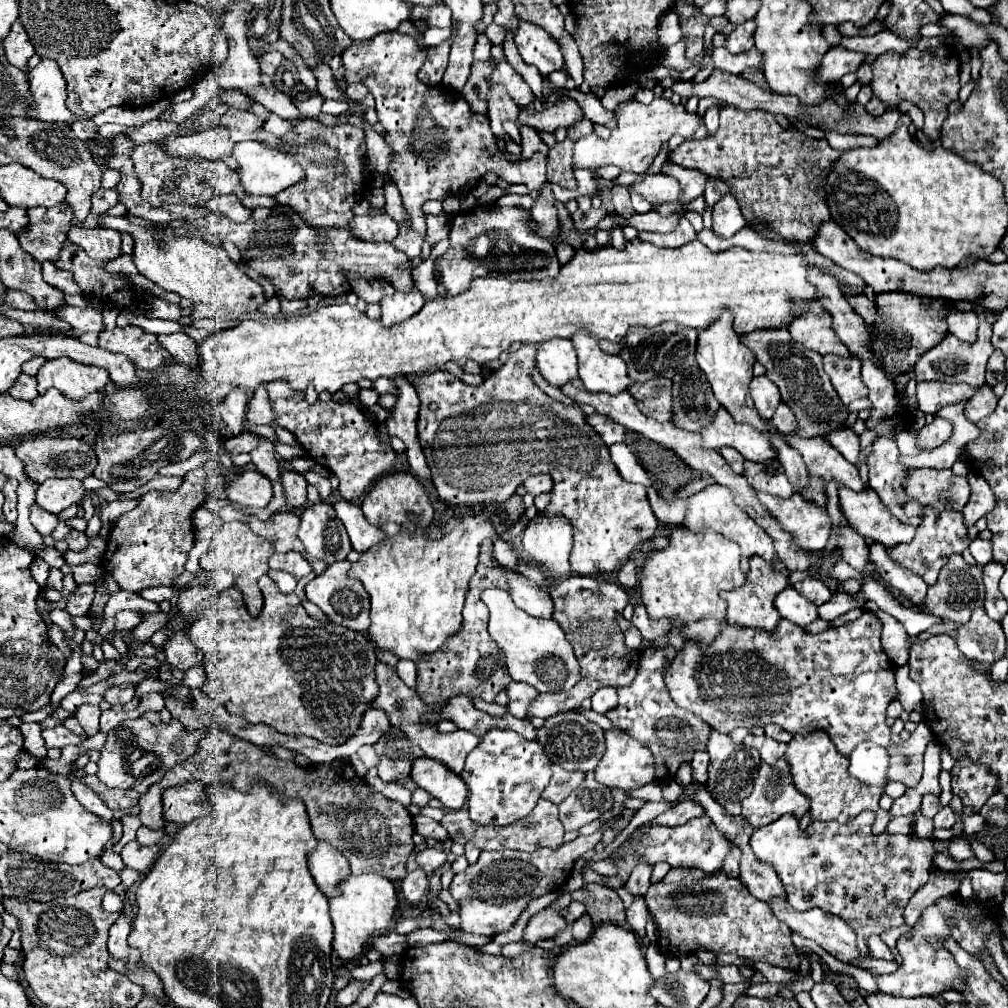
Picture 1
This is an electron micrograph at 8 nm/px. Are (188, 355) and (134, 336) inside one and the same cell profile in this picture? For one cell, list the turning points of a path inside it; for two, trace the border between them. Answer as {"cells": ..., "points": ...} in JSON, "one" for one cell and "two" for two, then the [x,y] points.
{"cells":"two","points":[[157,336],[158,343],[160,343],[160,345],[164,349],[166,349],[166,351],[168,351],[168,353],[171,355],[171,361]]}

